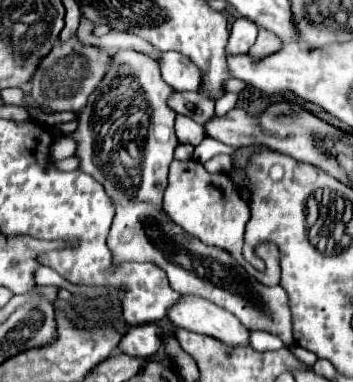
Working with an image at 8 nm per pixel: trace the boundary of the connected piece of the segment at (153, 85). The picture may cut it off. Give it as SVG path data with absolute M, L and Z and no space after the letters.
M123 49L117 51L107 65L107 71L95 91L89 95L87 105L83 111L77 113L77 129L71 133L75 137L75 143L79 145L79 153L75 157L79 159L79 169L95 177L103 187L105 193L111 197L111 203L115 205L115 217L113 225L107 237L107 245L115 257L115 265L123 261L147 261L159 265L169 279L171 289L177 293L193 293L199 297L205 297L213 301L215 305L231 311L247 329L259 329L277 335L285 347L293 347L293 335L291 335L291 311L287 307L287 293L281 285L277 287L265 287L255 277L247 275L243 267L237 265L237 261L223 249L203 245L195 237L187 235L179 225L175 225L161 209L163 203L163 191L167 187L167 171L169 163L173 161L173 151L179 145L173 123L177 113L167 105L169 97L175 93L159 73L157 59Z

